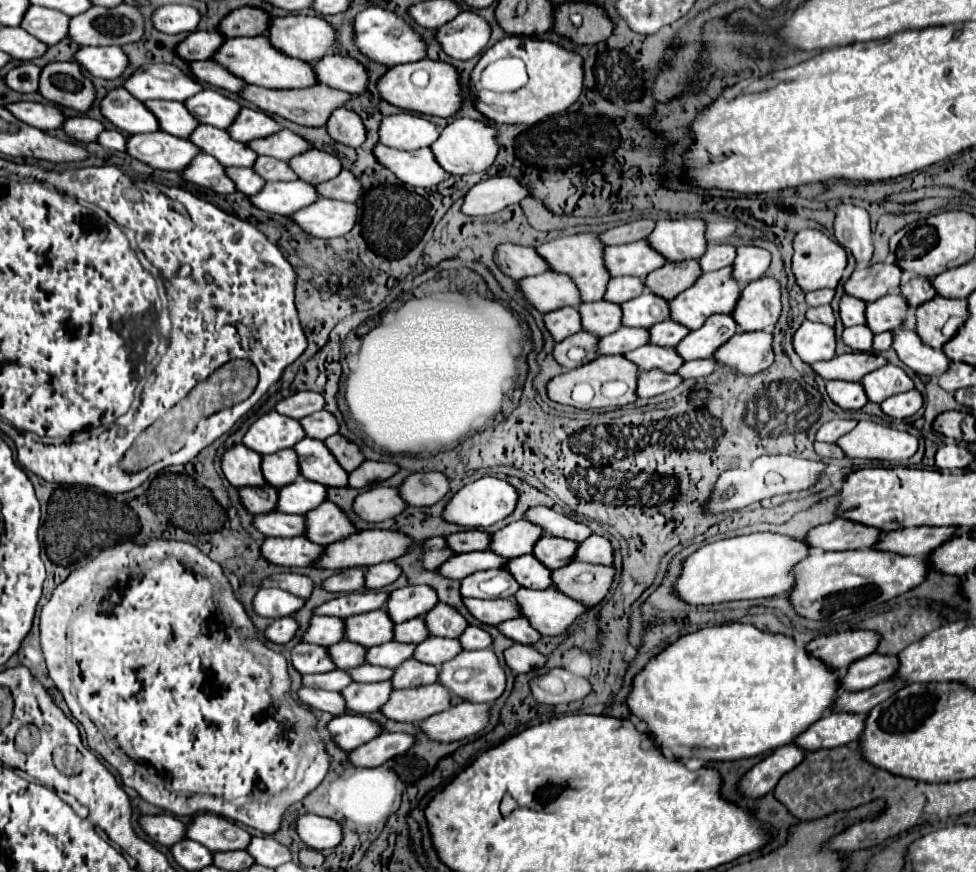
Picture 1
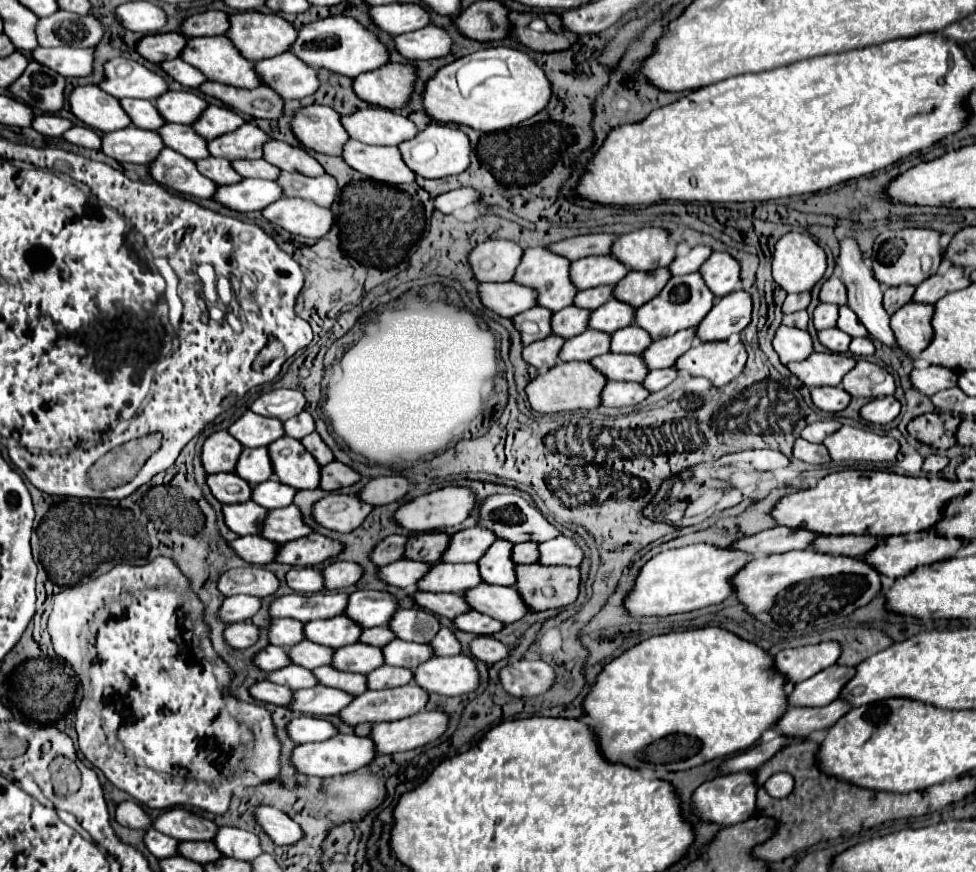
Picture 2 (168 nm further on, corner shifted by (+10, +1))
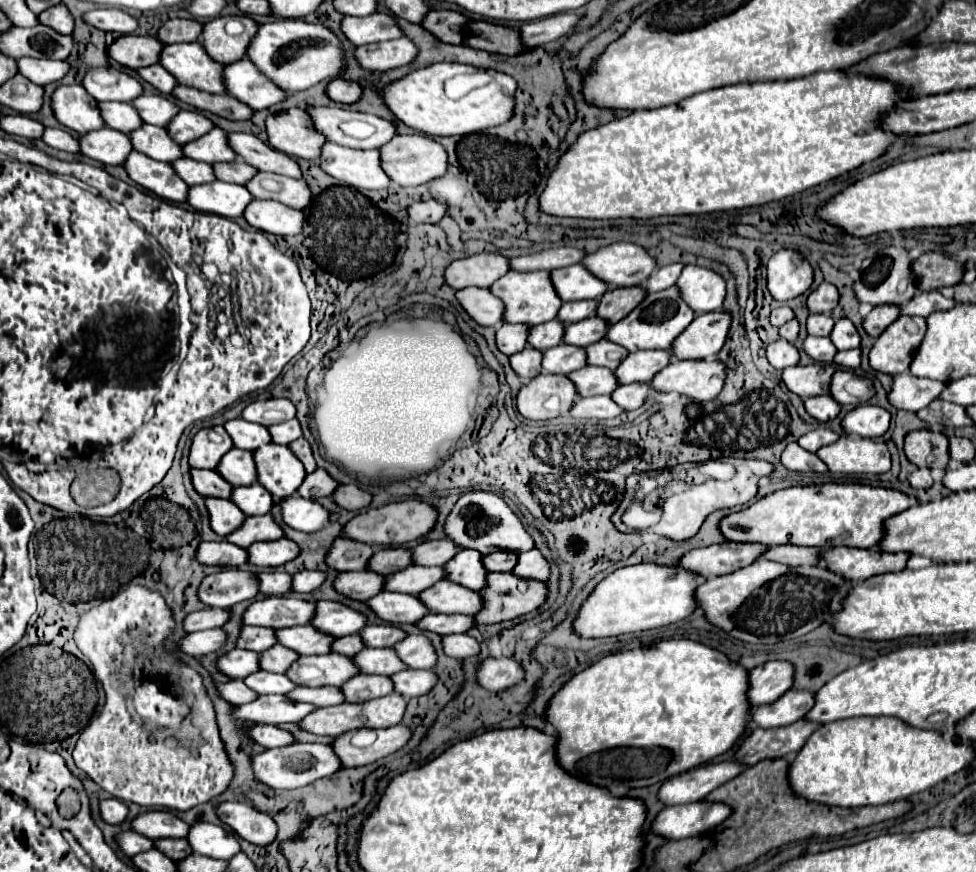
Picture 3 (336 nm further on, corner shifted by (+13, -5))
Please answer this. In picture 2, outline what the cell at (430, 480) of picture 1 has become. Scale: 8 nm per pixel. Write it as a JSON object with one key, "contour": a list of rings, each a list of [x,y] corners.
{"contour":[[[402,475],[376,477],[376,479],[370,479],[366,483],[366,487],[358,493],[358,497],[360,497],[360,501],[376,507],[376,505],[386,505],[386,503],[400,499],[402,495],[406,495],[406,491],[410,487],[412,487],[410,481]]]}

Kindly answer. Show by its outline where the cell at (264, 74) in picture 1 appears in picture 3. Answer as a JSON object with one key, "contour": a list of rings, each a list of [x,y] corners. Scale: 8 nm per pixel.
{"contour":[[[199,41],[165,45],[159,63],[177,77],[181,85],[207,93],[225,93],[225,83],[221,83],[221,71],[225,65],[211,59]]]}

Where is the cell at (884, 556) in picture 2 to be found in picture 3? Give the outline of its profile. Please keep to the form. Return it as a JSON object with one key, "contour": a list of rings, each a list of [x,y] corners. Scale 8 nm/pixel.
{"contour":[[[829,547],[823,553],[827,567],[845,579],[865,581],[873,575],[891,573],[905,569],[909,553],[885,553],[879,547],[875,549],[853,549],[853,547]]]}

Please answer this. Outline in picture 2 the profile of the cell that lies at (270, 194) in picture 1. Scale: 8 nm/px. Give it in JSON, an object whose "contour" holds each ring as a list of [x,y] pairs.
{"contour":[[[242,179],[232,185],[216,187],[216,193],[212,195],[212,199],[230,211],[250,213],[250,211],[262,211],[280,195],[282,195],[280,187],[274,181]]]}

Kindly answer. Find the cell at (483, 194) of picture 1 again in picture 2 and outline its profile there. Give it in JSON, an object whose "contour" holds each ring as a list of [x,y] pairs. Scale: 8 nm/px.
{"contour":[[[456,189],[456,191],[448,191],[442,193],[434,199],[434,207],[442,213],[452,213],[454,209],[464,209],[468,205],[472,205],[478,199],[478,193],[474,193],[474,189]]]}

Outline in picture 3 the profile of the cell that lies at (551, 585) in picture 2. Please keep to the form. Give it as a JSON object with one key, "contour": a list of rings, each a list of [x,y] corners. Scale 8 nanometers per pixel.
{"contour":[[[489,573],[487,589],[483,593],[485,607],[475,615],[477,625],[517,619],[539,607],[547,599],[547,583],[535,579],[521,579],[513,573]]]}

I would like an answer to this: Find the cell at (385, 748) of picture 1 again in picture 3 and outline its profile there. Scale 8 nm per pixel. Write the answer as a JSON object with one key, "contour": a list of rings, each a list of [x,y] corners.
{"contour":[[[295,743],[289,747],[267,749],[253,757],[253,771],[257,779],[273,789],[299,789],[317,779],[329,777],[341,769],[341,761],[333,755],[333,745],[325,743]]]}

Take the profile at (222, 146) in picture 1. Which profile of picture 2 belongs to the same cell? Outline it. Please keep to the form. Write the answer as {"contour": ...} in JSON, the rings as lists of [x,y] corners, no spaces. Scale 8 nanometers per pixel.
{"contour":[[[164,123],[158,131],[156,131],[162,139],[162,143],[178,153],[182,153],[184,157],[196,161],[196,159],[204,159],[208,157],[208,149],[206,149],[206,141],[204,137],[200,137],[198,133],[192,133],[190,125],[176,125],[176,123]]]}

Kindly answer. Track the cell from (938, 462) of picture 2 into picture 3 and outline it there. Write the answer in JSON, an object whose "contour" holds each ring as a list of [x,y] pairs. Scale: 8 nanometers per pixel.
{"contour":[[[917,469],[909,477],[908,481],[914,488],[927,489],[934,484],[930,469]]]}

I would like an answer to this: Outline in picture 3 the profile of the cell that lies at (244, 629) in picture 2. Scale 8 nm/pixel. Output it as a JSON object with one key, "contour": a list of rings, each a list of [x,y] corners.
{"contour":[[[209,629],[209,631],[199,631],[199,633],[189,633],[181,643],[181,651],[201,657],[207,653],[215,653],[223,649],[227,643],[227,633],[223,629]]]}

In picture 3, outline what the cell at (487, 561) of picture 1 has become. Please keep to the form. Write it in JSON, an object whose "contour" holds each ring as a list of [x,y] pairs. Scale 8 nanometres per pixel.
{"contour":[[[349,571],[349,573],[339,573],[335,581],[335,589],[351,599],[357,601],[367,601],[371,595],[381,593],[381,583],[385,583],[385,575],[377,575],[375,571]]]}

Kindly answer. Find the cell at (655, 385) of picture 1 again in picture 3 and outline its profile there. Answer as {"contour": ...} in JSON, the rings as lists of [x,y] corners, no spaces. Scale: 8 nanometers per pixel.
{"contour":[[[609,395],[577,399],[573,409],[569,411],[569,415],[577,419],[613,419],[619,417],[621,413],[623,413],[621,407],[617,407],[617,403],[613,403]]]}

